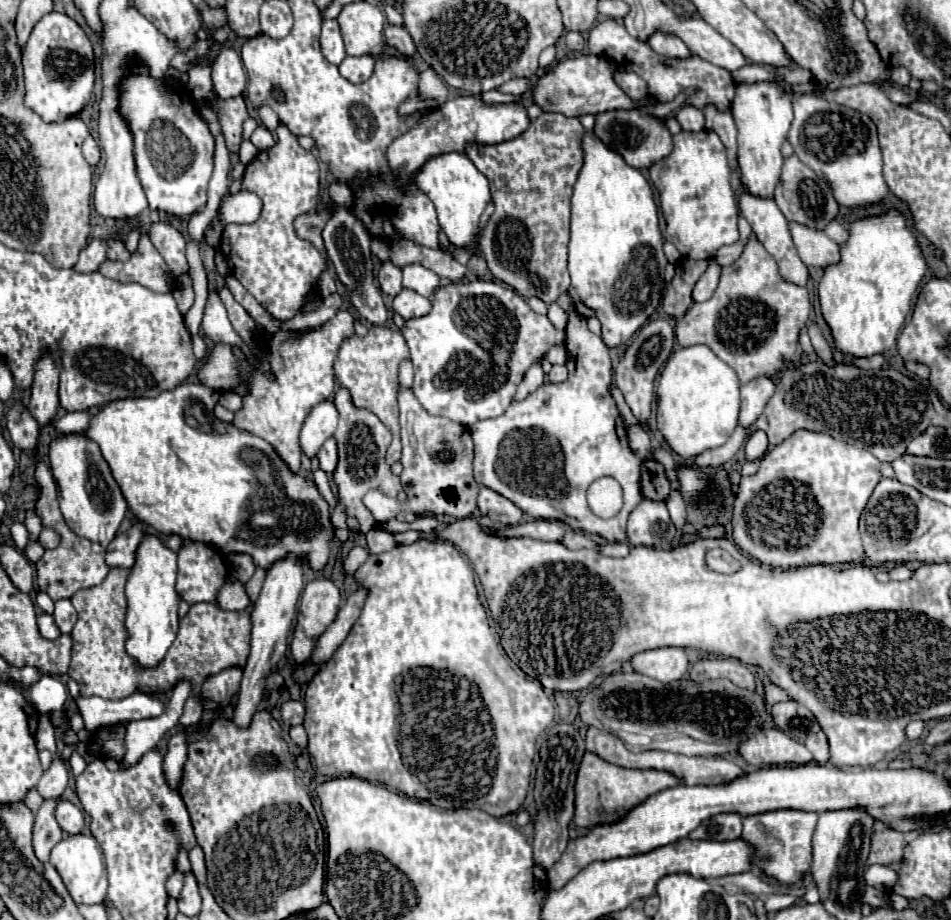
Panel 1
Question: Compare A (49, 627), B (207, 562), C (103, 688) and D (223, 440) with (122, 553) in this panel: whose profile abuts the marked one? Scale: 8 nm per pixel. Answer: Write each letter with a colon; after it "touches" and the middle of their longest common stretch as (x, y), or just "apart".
A: apart
B: apart
C: touches (120, 567)
D: touches (140, 521)

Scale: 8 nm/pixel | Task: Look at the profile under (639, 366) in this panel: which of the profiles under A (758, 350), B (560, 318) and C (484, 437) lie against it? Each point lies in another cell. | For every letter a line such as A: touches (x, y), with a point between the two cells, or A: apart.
A: touches (674, 333)
B: apart
C: touches (612, 375)

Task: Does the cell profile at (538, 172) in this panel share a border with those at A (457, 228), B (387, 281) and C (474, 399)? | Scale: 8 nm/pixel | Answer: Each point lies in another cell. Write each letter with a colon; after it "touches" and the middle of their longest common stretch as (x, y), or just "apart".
A: touches (481, 173)
B: apart
C: touches (513, 288)

